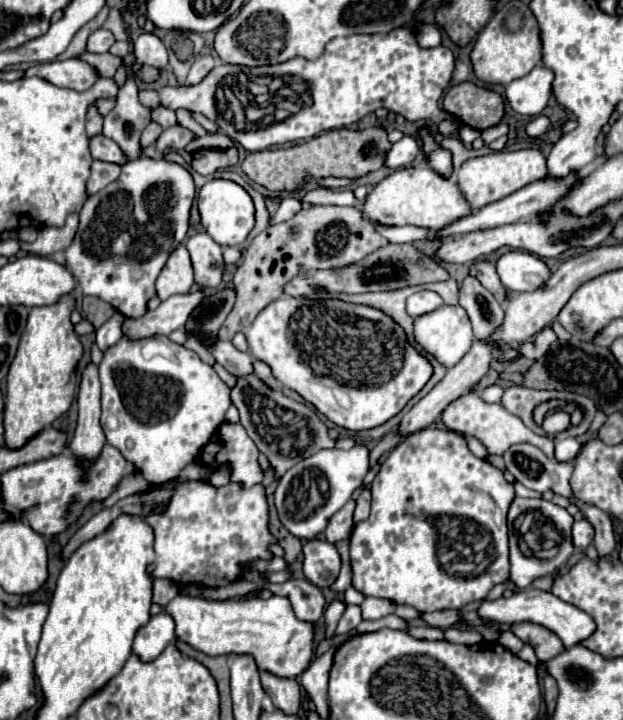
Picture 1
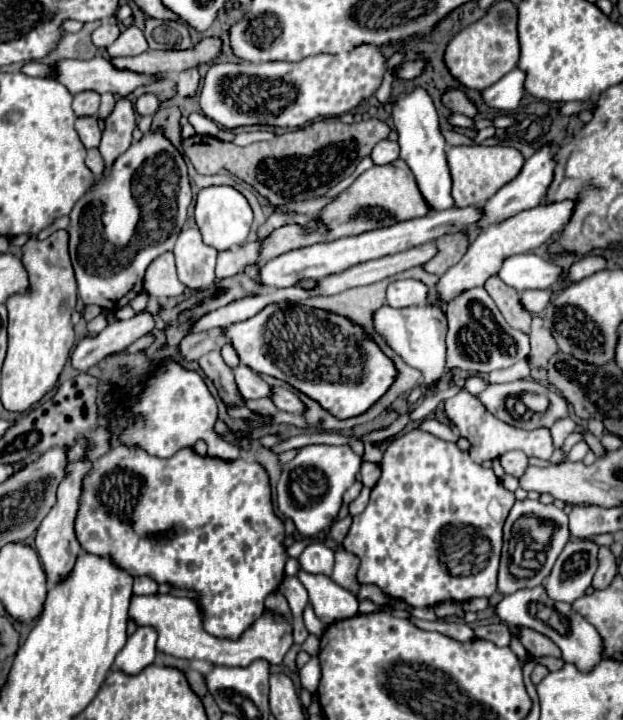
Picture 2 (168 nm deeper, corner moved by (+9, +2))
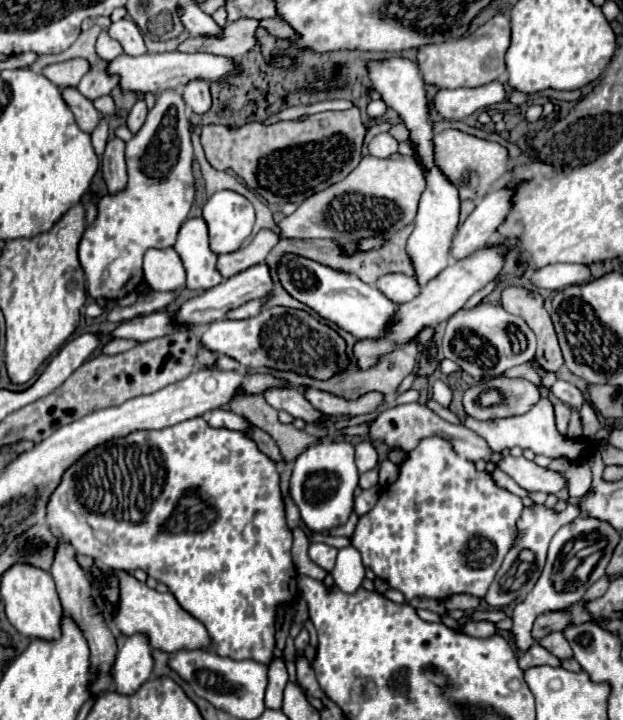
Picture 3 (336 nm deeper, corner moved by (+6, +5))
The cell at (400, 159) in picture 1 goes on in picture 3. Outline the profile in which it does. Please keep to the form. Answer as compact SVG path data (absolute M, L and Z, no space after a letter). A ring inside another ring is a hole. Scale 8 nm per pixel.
M382 132L378 136L374 136L368 142L368 154L376 156L376 158L390 158L392 154L398 152L398 142L392 138L390 132Z

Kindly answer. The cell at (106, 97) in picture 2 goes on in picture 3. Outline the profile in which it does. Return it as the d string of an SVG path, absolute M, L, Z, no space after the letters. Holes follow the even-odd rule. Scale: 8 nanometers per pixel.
M102 120L102 122L98 124L98 128L92 132L92 144L94 144L96 154L102 154L102 152L104 152L106 140L108 140L108 122Z

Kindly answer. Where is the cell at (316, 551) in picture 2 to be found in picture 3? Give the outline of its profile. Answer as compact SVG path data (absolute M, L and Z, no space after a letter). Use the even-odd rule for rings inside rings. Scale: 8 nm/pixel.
M318 542L318 544L312 544L310 546L310 552L308 554L310 554L312 562L316 562L320 568L324 568L324 570L330 572L334 568L338 549L334 548L334 546L328 546L328 544Z

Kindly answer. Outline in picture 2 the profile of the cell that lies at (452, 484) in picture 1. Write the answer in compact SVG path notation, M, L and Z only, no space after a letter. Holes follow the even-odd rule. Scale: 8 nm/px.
M417 427L389 441L379 467L381 477L371 489L369 505L361 515L353 517L353 525L343 541L345 551L359 557L357 581L361 585L377 585L389 597L403 599L411 607L491 597L497 591L501 527L515 503L515 495L501 485L493 469L475 463L455 443L437 439Z

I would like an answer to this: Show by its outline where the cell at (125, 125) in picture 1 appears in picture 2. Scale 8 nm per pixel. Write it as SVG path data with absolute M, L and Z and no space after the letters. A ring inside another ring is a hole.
M119 97L113 113L105 119L105 129L103 129L103 139L99 145L99 151L105 159L105 173L109 167L115 163L115 159L129 149L133 143L133 131L137 127L137 113L133 109L133 103L127 97Z

